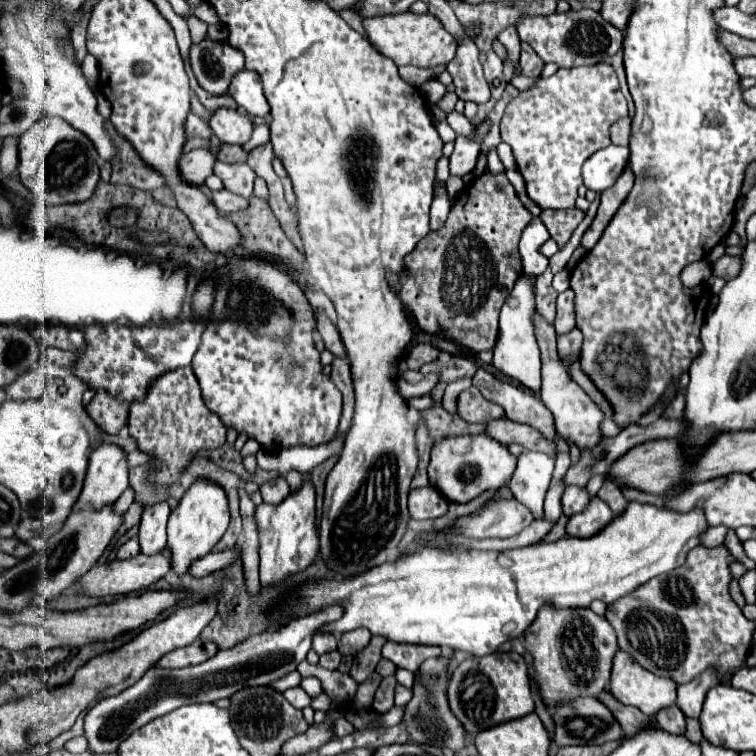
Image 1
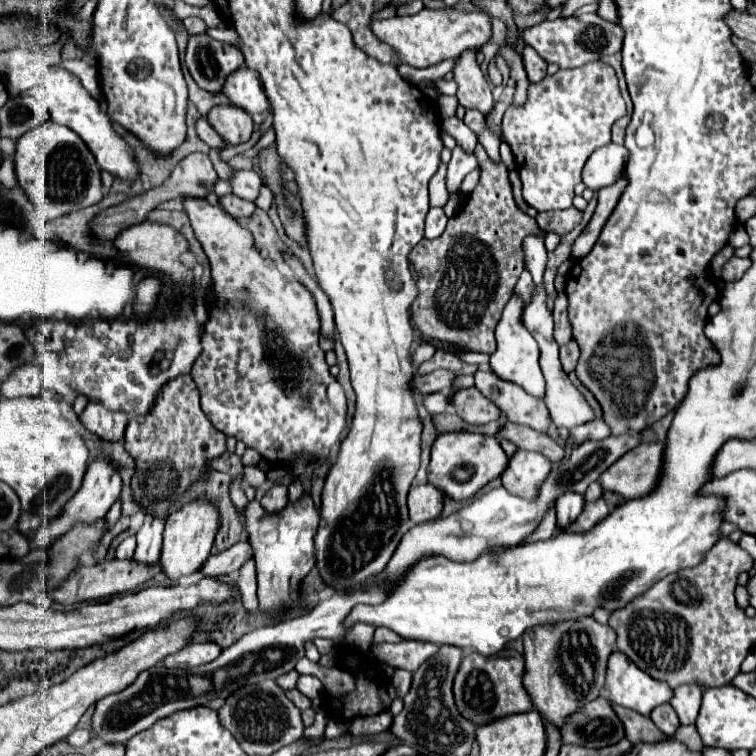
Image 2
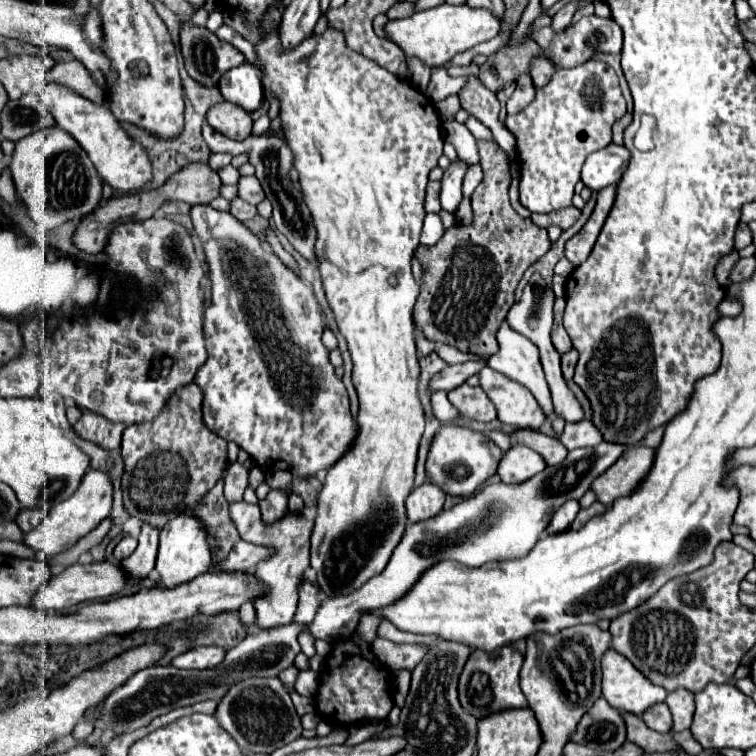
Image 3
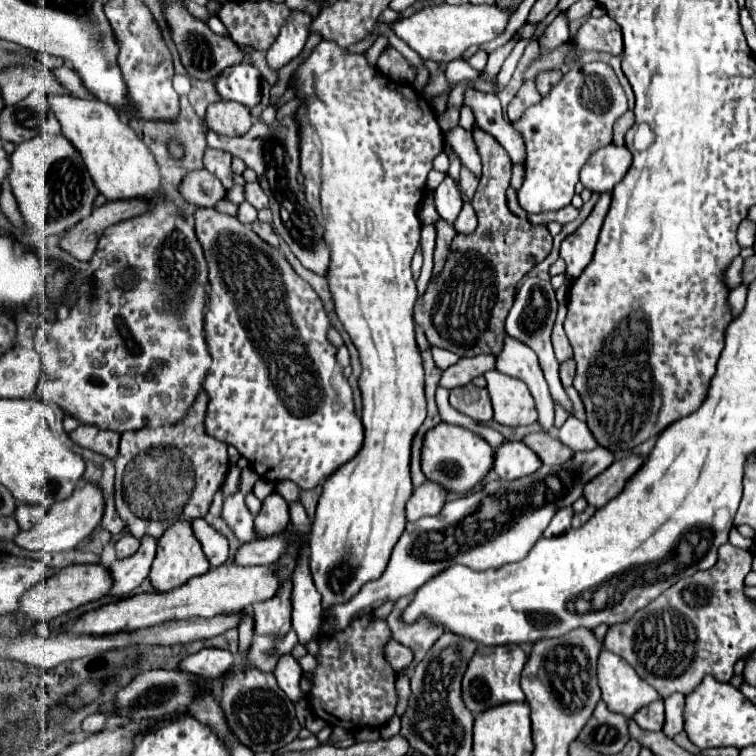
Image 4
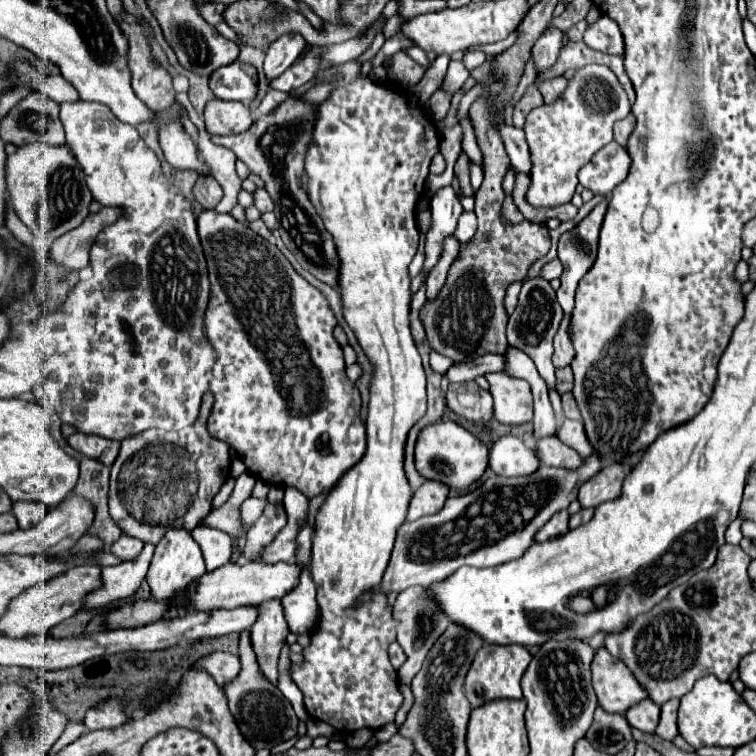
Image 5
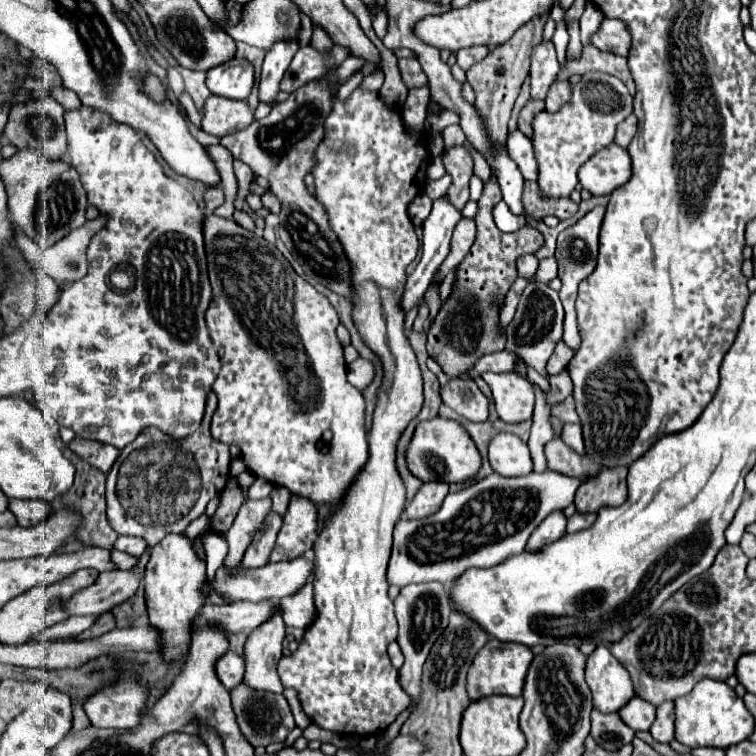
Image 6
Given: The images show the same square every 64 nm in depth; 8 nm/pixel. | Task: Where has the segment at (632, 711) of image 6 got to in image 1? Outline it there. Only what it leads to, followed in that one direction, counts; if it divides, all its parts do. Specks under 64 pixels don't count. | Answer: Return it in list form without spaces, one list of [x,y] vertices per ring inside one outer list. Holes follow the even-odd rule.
[[[676,704],[668,706],[668,708],[662,708],[656,714],[656,722],[662,730],[666,730],[670,734],[684,734],[686,732],[686,718],[680,712],[680,708],[676,708]]]

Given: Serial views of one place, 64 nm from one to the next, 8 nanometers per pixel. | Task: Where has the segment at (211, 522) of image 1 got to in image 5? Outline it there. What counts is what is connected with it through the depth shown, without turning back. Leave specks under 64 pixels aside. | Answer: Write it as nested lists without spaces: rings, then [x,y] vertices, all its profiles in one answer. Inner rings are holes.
[[[172,528],[172,532],[166,532],[162,540],[156,544],[156,552],[148,570],[148,584],[152,598],[156,600],[170,600],[170,596],[176,596],[176,592],[184,590],[194,578],[200,578],[206,574],[206,564],[200,546],[194,542],[190,532],[184,532],[184,528]]]

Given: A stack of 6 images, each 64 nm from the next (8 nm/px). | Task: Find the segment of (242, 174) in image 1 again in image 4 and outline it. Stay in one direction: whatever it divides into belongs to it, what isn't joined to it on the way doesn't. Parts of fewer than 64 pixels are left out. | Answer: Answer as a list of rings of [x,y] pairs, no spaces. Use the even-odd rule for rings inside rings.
[[[246,182],[244,194],[246,194],[246,202],[250,202],[256,210],[268,206],[268,196],[262,192],[262,188],[260,188],[258,182]]]

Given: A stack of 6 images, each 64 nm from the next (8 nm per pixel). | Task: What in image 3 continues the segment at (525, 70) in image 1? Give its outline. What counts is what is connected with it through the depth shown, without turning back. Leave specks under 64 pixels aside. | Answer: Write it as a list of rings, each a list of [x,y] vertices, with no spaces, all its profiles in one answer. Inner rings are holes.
[[[534,56],[532,62],[530,62],[530,76],[532,76],[532,80],[534,80],[534,86],[536,86],[536,88],[544,86],[544,84],[552,78],[554,70],[556,70],[556,68],[554,68],[554,64],[552,64],[548,58],[544,58],[544,56]]]

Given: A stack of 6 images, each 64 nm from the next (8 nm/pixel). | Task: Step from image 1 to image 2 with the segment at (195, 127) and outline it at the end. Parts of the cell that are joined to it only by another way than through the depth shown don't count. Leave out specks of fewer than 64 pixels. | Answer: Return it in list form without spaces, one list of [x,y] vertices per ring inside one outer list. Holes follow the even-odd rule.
[[[206,118],[196,120],[196,134],[198,134],[208,146],[226,146],[226,144],[222,142],[222,138],[212,130],[212,126],[208,124]]]

